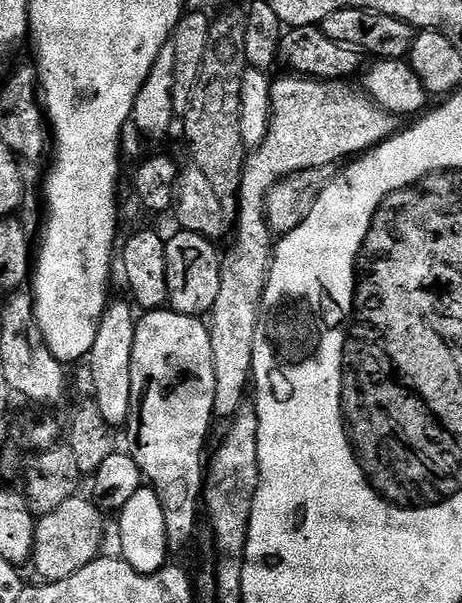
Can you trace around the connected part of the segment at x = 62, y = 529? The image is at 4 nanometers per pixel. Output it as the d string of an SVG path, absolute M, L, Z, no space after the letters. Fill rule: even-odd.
M83 495L65 499L57 511L42 514L35 523L35 546L29 562L30 568L35 568L39 576L36 578L43 583L60 581L69 579L69 575L77 575L81 567L89 567L89 563L101 556L104 524L104 514L94 501Z

